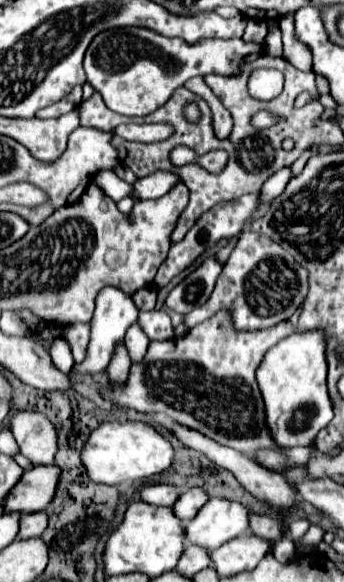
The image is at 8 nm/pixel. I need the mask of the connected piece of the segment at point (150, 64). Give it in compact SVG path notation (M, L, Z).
M123 27L101 31L89 45L83 67L87 81L105 99L105 105L115 113L129 117L145 117L159 109L171 93L195 75L231 75L237 77L245 63L255 61L263 53L261 45L245 43L243 39L201 39L193 45L179 37L165 37L141 27Z

